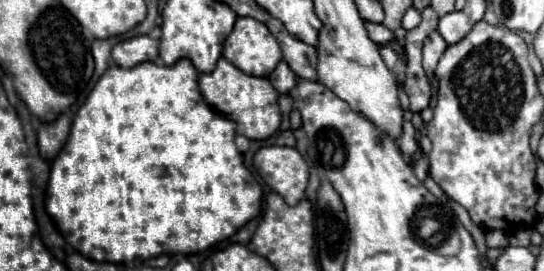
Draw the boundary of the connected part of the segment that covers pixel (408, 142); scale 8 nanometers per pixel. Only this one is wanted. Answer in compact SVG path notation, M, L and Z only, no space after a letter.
M411 121L404 122L404 133L402 133L402 137L400 137L400 141L398 141L398 145L400 145L400 151L404 153L404 155L414 155L416 153L416 149L418 149L418 143L416 143L415 139L416 129L414 125L412 125Z

